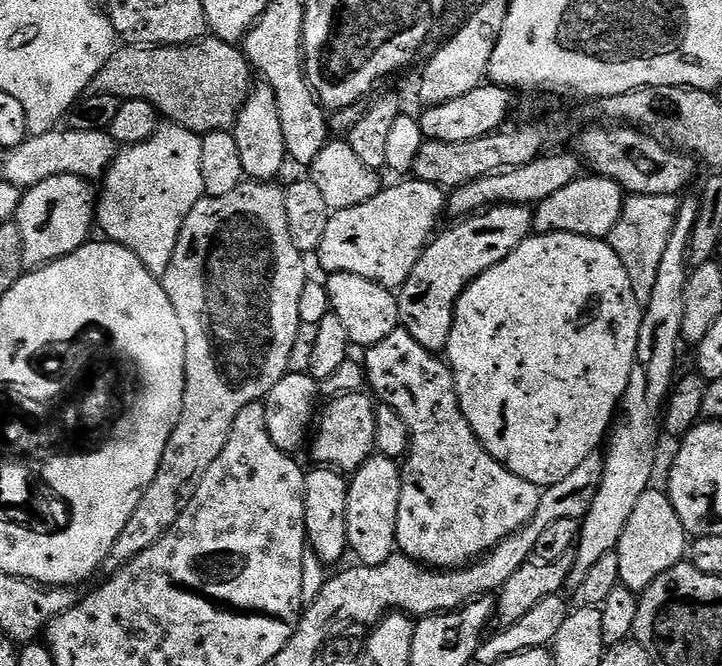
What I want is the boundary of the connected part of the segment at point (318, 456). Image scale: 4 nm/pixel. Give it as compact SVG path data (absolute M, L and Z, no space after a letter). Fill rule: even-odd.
M363 391L335 397L328 409L318 416L318 427L310 440L312 456L317 465L351 474L367 462L376 452L376 410L373 397ZM320 428L320 429L319 429ZM316 436L316 437L315 437Z

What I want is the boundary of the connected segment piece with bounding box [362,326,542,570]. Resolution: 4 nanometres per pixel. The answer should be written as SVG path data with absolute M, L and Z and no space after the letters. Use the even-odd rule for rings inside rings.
M401 326L390 334L386 334L386 338L382 338L382 342L378 342L374 347L367 349L363 353L362 363L367 372L367 387L371 389L377 397L381 396L383 403L394 409L408 426L410 435L410 447L406 459L402 464L400 481L402 482L402 498L400 499L400 509L398 510L398 526L396 527L396 547L403 555L409 556L411 560L418 560L425 566L431 566L436 570L451 570L453 568L463 568L475 561L477 558L483 557L492 551L496 545L507 539L508 536L532 521L534 514L540 505L542 489L534 486L530 482L526 482L522 478L515 476L513 472L508 471L504 465L492 457L488 451L482 446L482 442L474 434L474 430L470 426L470 422L466 418L466 414L462 414L462 406L460 399L456 393L456 378L452 374L452 369L437 353L431 352L426 346L422 346L422 342L418 338L414 338L414 334L410 334L407 327Z

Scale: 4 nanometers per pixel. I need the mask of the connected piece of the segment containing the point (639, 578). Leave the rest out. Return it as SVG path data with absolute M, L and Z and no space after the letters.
M650 486L638 498L638 506L634 506L634 514L630 514L630 522L624 527L620 543L616 545L620 566L620 583L631 592L642 594L666 570L681 563L689 555L690 537L682 526L682 518L678 518L678 510L674 510L672 500L667 491Z

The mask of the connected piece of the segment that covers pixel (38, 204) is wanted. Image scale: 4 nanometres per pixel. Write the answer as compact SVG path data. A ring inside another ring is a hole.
M62 174L46 178L21 195L14 223L22 230L25 269L35 270L45 264L53 264L55 260L69 256L83 244L89 243L91 236L88 235L92 228L94 232L94 225L97 223L98 192L92 186L94 184L91 179Z

